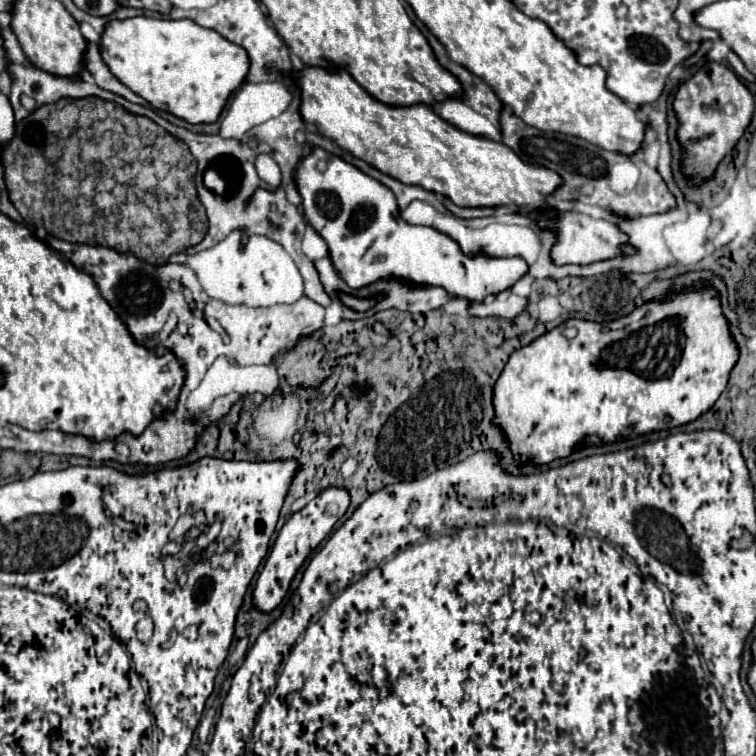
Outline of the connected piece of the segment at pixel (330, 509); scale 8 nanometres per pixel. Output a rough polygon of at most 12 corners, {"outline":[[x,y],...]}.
{"outline":[[324,489],[294,513],[258,575],[254,605],[272,611],[328,537],[350,495]]}

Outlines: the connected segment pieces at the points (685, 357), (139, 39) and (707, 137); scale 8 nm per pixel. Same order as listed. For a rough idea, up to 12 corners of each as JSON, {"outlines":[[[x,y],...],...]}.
{"outlines":[[[718,293],[510,355],[518,467],[696,421],[738,349]],[[192,19],[110,21],[110,71],[154,109],[216,123],[244,47]],[[708,61],[680,85],[674,111],[692,183],[744,134],[754,98]]]}

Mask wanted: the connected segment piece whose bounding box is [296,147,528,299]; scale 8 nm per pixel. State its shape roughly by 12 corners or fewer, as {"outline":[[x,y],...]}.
{"outline":[[320,147],[296,185],[354,290],[510,289],[522,257],[468,257],[388,187]]}

